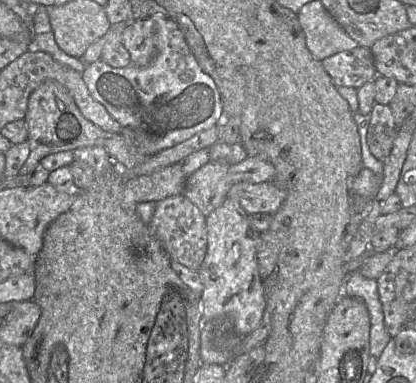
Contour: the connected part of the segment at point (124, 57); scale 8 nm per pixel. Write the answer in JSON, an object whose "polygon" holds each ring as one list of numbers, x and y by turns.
{"polygon":[[113,24,107,33,91,44,79,59,85,65,105,62,114,68,124,68,130,63,130,53,123,43,123,32,127,24]]}

